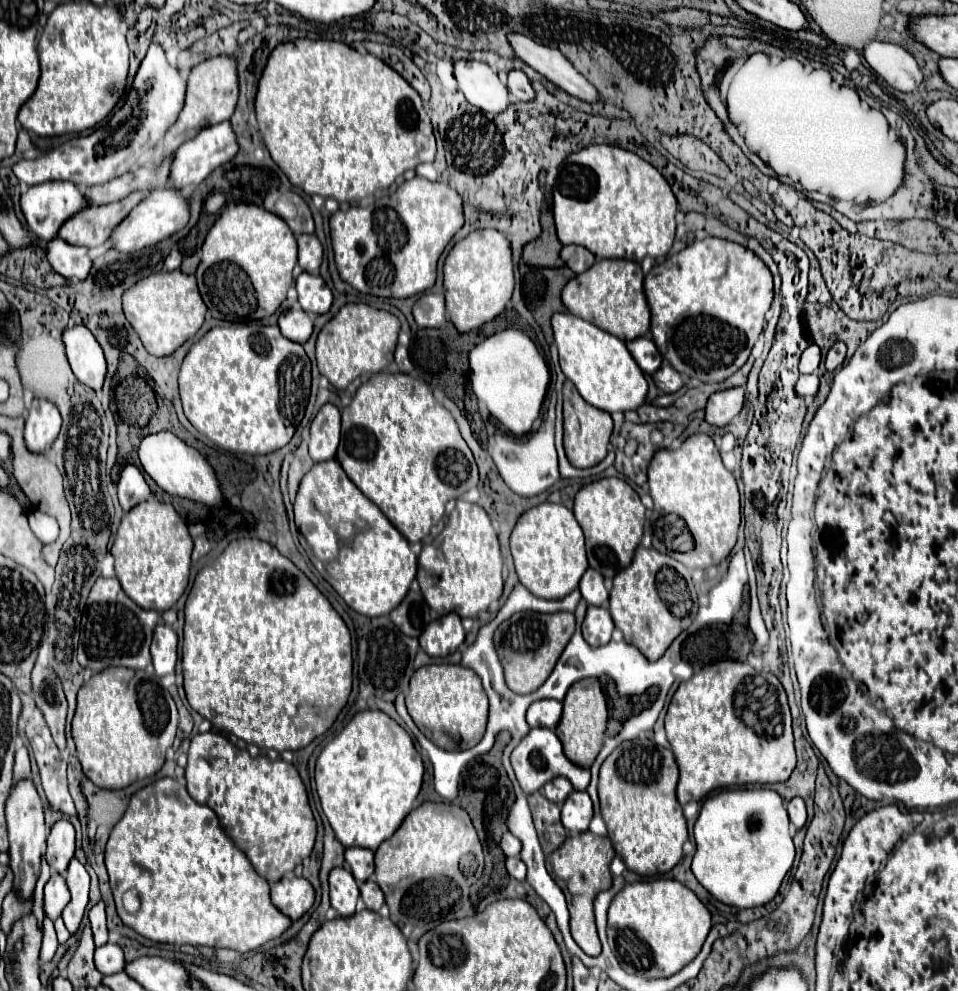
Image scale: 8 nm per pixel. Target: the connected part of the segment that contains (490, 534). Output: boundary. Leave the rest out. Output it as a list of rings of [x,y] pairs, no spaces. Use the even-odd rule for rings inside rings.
[[[457,500],[455,510],[449,514],[449,524],[443,528],[443,532],[437,538],[433,538],[431,544],[425,544],[419,554],[417,582],[421,586],[423,598],[435,612],[439,614],[457,612],[461,618],[475,618],[481,612],[485,612],[491,602],[501,598],[503,594],[501,568],[503,568],[503,560],[499,552],[499,540],[487,512],[479,504]]]

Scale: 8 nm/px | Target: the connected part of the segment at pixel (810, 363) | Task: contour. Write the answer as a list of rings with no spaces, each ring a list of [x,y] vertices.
[[[811,344],[809,348],[805,348],[805,352],[801,354],[801,362],[799,362],[799,372],[801,374],[815,374],[821,362],[821,350],[817,344]]]

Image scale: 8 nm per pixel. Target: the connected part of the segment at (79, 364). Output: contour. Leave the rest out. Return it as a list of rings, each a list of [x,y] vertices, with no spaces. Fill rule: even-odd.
[[[73,326],[65,330],[63,342],[77,380],[93,390],[101,390],[107,374],[107,362],[95,336],[85,326]]]

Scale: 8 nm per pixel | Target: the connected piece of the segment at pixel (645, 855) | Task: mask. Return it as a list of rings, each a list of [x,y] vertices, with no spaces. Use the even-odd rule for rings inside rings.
[[[647,738],[623,742],[601,766],[599,800],[609,838],[627,868],[641,876],[665,874],[683,856],[687,824],[675,796],[677,780],[679,770],[673,752]]]

